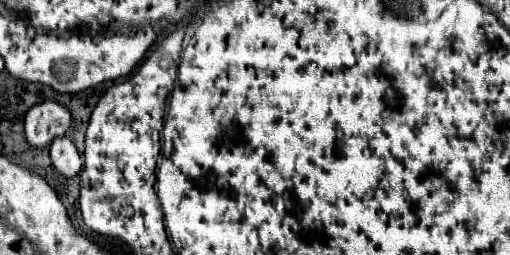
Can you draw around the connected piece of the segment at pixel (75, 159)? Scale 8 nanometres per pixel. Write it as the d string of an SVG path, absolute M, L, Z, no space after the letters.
M69 135L63 137L55 137L55 141L51 141L51 163L55 165L55 169L65 175L65 177L73 177L79 173L81 169L81 157L77 151L77 145L73 143L73 139Z

